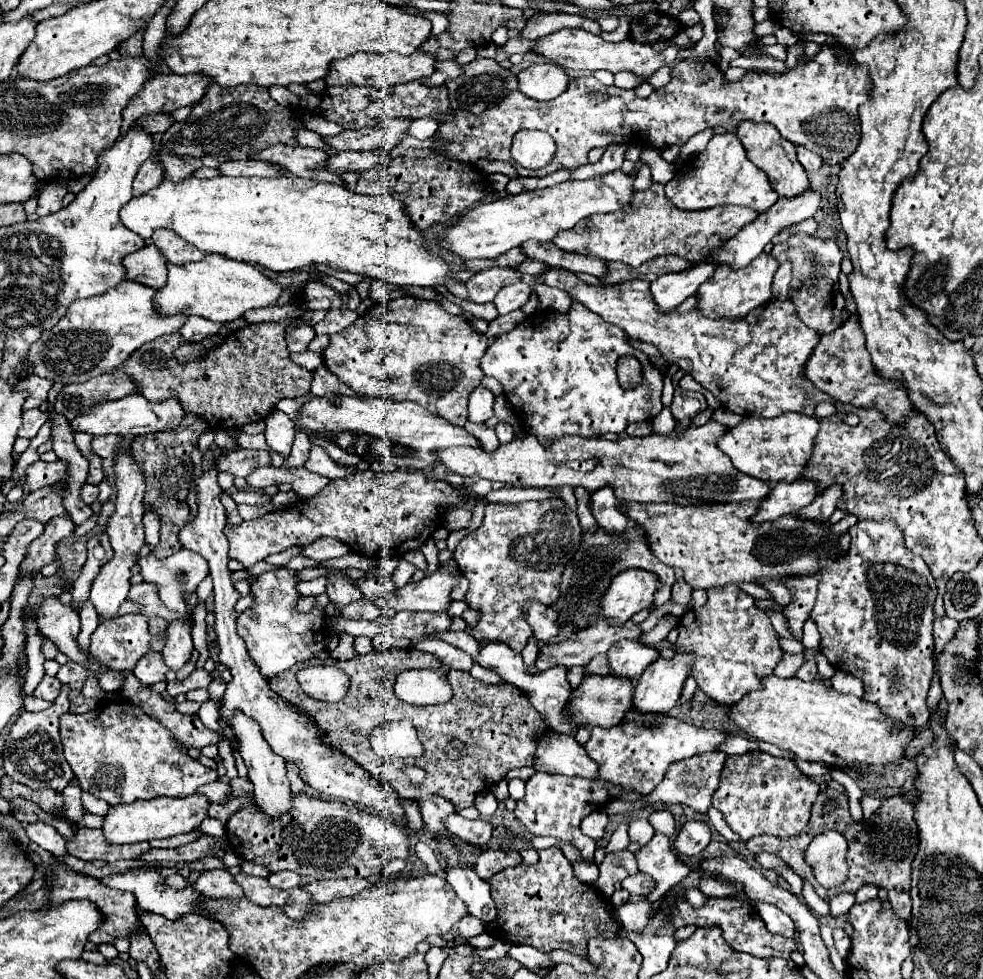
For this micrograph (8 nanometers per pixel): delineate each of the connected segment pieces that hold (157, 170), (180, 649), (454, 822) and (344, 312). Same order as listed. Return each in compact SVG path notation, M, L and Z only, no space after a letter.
M154 152L138 170L136 178L134 178L134 196L136 194L144 194L150 188L154 188L156 184L160 184L160 180L164 178L164 170L160 168L160 160L158 160L158 152Z
M184 620L170 622L166 634L168 636L166 636L166 646L162 650L162 656L172 670L180 670L190 660L190 654L194 650L192 622L184 622Z
M450 814L448 818L442 820L442 824L450 834L458 836L460 840L464 840L468 844L476 844L476 846L486 844L492 836L492 824L490 822L466 820L460 814Z
M340 308L340 310L330 310L322 322L318 322L314 326L316 334L336 334L336 332L342 332L344 328L348 328L354 320L358 318L358 312L356 310L348 310L348 308Z

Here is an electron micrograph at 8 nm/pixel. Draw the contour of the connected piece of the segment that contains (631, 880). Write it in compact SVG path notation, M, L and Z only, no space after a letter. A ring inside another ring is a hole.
M638 872L636 876L628 876L626 880L622 880L622 888L632 896L648 896L654 890L654 882L652 878L648 878L648 874Z

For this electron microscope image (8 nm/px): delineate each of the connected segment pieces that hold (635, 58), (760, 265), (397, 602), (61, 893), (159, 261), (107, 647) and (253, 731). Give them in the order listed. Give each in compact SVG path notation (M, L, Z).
M562 28L554 34L542 36L534 42L532 52L552 60L554 64L562 66L562 68L570 68L570 70L608 70L612 74L622 72L622 70L630 70L634 72L638 78L646 80L650 74L654 74L656 68L660 68L662 64L654 64L654 50L652 46L640 46L632 40L624 40L618 44L608 44L604 42L600 36L594 36L586 30L570 30L570 28Z
M760 254L750 262L750 266L740 270L728 270L728 266L720 266L714 274L700 284L696 292L696 310L700 310L706 318L726 318L726 320L742 320L750 310L762 306L772 296L772 278L778 268L778 260L770 258L770 254Z
M436 570L418 582L408 582L404 588L394 590L388 596L380 596L376 604L390 610L412 610L412 612L438 612L450 604L450 590L456 574Z
M62 864L54 870L54 882L52 882L52 888L50 888L48 906L56 908L56 906L60 906L68 900L88 900L88 902L96 904L98 912L102 914L100 930L94 930L90 934L90 940L94 944L104 944L104 942L112 944L114 938L128 938L128 934L138 928L138 908L136 908L136 898L132 898L132 894L120 894L118 890L102 886L100 880L78 874L78 872L74 872L74 870L70 870L68 866Z
M154 244L138 250L136 254L130 254L122 264L126 268L126 278L132 282L140 282L154 290L166 282L166 258Z
M126 614L112 620L104 620L92 634L90 654L96 662L104 664L110 670L134 670L136 662L150 652L150 632L148 632L148 618L140 614Z
M236 714L236 718L232 718L232 728L236 730L236 736L240 738L240 756L244 758L244 764L248 768L248 778L254 784L256 806L262 812L266 812L270 818L280 818L282 814L290 812L292 792L290 792L284 760L272 752L268 742L264 742L260 728L256 726L256 722L252 722L252 718L244 718L244 714Z

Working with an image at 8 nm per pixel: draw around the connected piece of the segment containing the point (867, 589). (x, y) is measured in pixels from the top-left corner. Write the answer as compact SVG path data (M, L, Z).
M858 522L848 534L852 536L850 550L846 554L848 558L836 560L822 570L816 606L810 614L822 636L820 652L828 658L834 670L852 674L864 682L862 700L878 704L882 714L892 718L898 726L922 728L930 720L926 694L934 674L932 606L936 600L936 582L926 562L916 558L916 554L908 554L904 540L900 538L900 530L896 530L892 522Z

